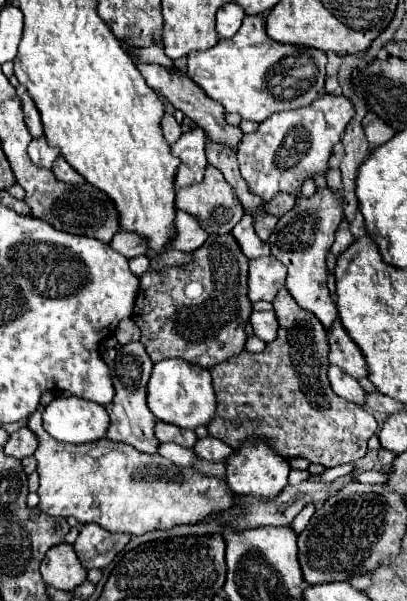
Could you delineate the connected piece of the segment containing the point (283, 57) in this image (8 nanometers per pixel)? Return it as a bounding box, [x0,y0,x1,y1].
[187,16,327,122]

